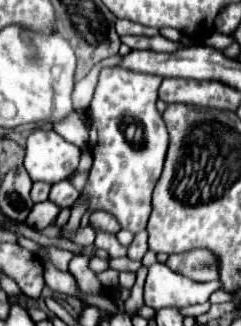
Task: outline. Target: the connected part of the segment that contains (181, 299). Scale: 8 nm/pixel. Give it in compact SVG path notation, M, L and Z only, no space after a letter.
M158 262L148 269L144 285L144 303L155 310L170 306L182 308L206 302L210 294L220 288L220 280L200 284L176 274L165 263Z

